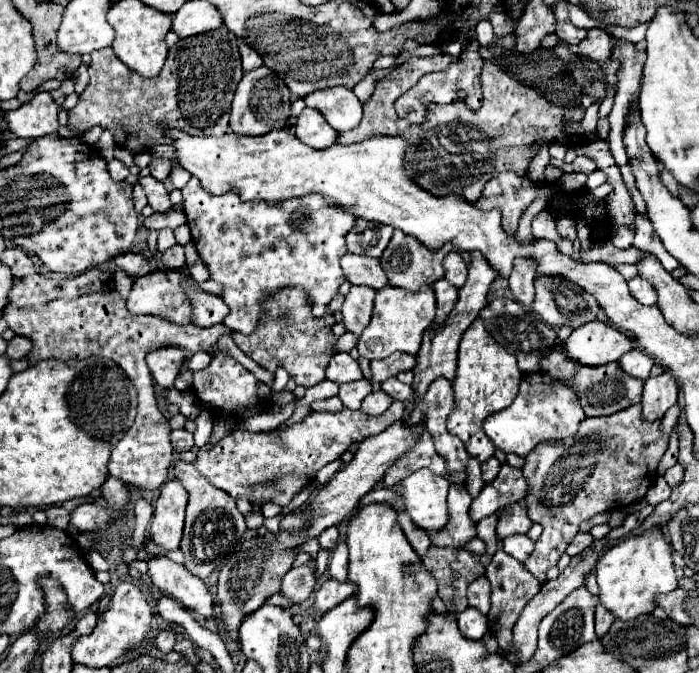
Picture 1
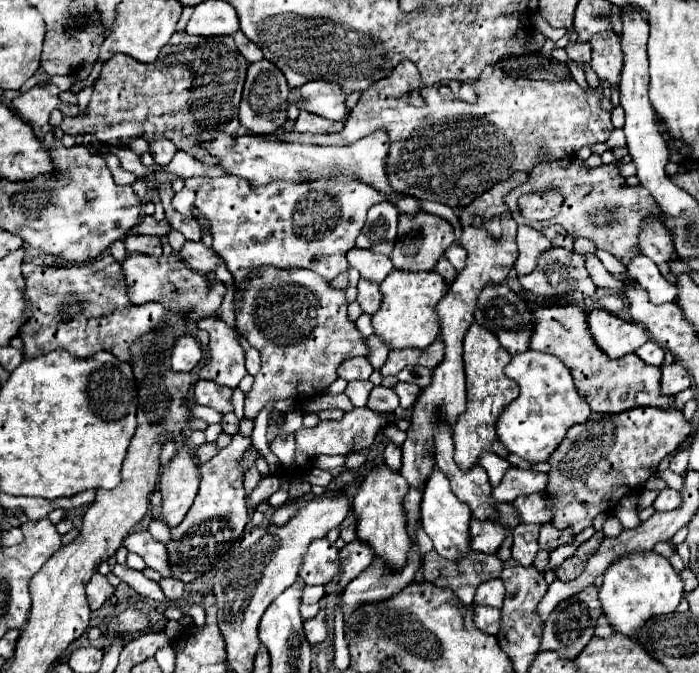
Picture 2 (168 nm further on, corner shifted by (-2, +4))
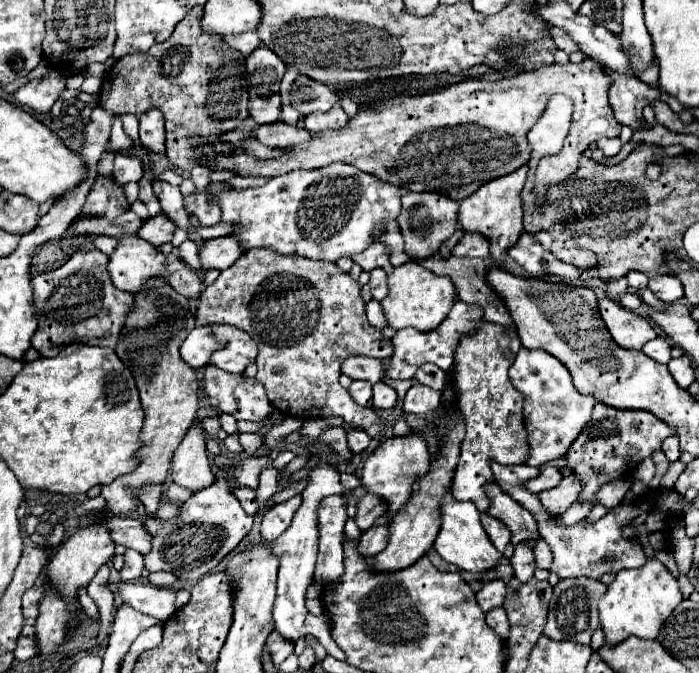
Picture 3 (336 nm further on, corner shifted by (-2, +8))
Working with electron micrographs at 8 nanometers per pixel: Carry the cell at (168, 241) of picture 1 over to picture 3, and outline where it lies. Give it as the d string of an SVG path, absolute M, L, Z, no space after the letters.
M185 239L177 249L175 249L175 253L191 267L191 269L201 269L199 267L199 257L197 257L197 245L195 245L195 241L191 241L191 239Z

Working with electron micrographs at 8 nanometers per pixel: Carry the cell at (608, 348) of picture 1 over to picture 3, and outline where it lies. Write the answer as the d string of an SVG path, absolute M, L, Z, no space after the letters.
M609 297L599 299L599 313L613 341L623 349L641 349L649 339L657 337L657 331L645 317L623 309Z

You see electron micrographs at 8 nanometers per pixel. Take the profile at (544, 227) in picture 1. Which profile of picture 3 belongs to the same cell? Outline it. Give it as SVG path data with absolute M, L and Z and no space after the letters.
M561 233L553 239L551 253L557 259L561 259L565 263L571 263L575 267L581 267L581 269L589 269L589 267L597 265L597 255L593 251L585 251L585 249L577 247L573 237L569 237L567 233Z

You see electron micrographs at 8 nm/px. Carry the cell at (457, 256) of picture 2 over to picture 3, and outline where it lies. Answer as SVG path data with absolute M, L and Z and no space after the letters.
M465 233L463 239L453 247L451 255L453 257L479 257L479 259L487 261L487 257L489 257L489 241L483 235Z

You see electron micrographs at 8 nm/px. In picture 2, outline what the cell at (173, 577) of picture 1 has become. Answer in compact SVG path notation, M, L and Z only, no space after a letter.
M137 531L129 533L129 537L123 541L123 545L131 551L143 557L147 567L159 571L163 577L171 577L171 565L167 565L167 549L163 543L151 537L149 531Z

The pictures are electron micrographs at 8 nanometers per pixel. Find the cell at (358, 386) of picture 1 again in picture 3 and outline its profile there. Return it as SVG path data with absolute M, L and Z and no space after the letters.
M353 381L349 385L349 393L359 405L363 405L363 407L373 405L373 401L371 401L371 383L369 381Z

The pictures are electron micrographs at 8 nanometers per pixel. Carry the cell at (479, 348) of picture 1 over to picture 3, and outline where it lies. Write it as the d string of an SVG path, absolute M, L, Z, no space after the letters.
M481 321L473 333L463 335L455 353L453 381L457 389L457 409L465 419L467 433L461 443L461 457L455 469L451 493L459 501L473 501L479 511L487 511L489 499L483 485L493 481L489 463L525 463L527 439L523 427L523 395L509 381L509 367L521 349L517 333L503 325Z

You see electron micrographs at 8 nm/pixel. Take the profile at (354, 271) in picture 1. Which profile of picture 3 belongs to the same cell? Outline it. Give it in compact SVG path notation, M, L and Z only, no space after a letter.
M373 243L369 245L363 253L357 253L353 257L353 261L357 265L361 265L363 271L371 271L371 269L383 269L385 273L393 271L393 265L389 261L389 249L383 243Z

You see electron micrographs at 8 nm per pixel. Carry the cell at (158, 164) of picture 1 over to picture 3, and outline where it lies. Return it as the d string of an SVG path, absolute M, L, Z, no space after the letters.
M149 109L139 117L141 147L157 155L165 155L165 121L159 109Z

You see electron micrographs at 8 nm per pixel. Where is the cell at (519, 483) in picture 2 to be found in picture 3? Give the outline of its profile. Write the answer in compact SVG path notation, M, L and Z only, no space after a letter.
M545 467L539 477L527 481L527 489L531 493L539 493L539 491L545 491L545 489L551 489L555 487L557 483L561 481L561 471L557 467Z

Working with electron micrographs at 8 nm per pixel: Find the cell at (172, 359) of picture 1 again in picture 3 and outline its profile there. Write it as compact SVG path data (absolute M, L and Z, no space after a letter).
M195 327L187 339L181 345L181 359L191 365L193 369L205 367L209 363L209 357L215 349L221 349L221 345L213 339L211 329L207 327Z

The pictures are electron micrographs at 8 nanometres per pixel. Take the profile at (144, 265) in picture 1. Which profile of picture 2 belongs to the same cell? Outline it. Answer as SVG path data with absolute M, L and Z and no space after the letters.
M127 235L125 247L127 247L127 251L139 251L139 253L147 253L153 257L161 257L161 251L163 251L161 239L149 237L149 235Z

